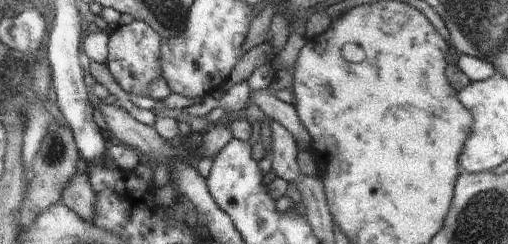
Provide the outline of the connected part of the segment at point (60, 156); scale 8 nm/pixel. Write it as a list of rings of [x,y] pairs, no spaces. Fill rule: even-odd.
[[[54,120],[48,125],[48,133],[42,139],[40,151],[35,154],[32,159],[32,166],[30,168],[30,183],[26,187],[25,204],[22,209],[18,211],[21,219],[21,228],[30,227],[34,225],[34,219],[44,213],[46,209],[50,209],[52,205],[60,203],[62,199],[62,191],[68,185],[68,181],[77,173],[76,161],[78,161],[79,152],[77,151],[73,132],[67,125],[60,125],[58,121]]]

